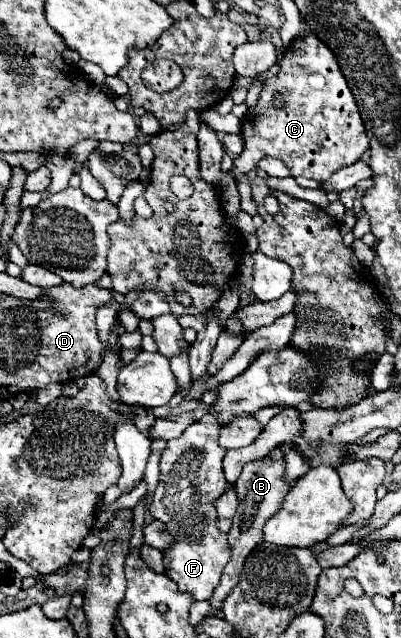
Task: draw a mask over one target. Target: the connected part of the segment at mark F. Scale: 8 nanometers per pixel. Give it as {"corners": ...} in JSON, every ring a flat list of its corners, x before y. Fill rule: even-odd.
{"corners":[[205,415,201,421,189,425,181,437,167,441,167,449,161,455,159,485,149,505,151,515,163,521,169,531,177,535,177,545,173,545,169,553,163,553,165,575,171,577,181,591,193,593,197,601,211,599,221,581,223,569,231,559,227,535,217,529,217,513,213,507,227,483,221,465,225,449,217,443,219,429,217,415]]}

